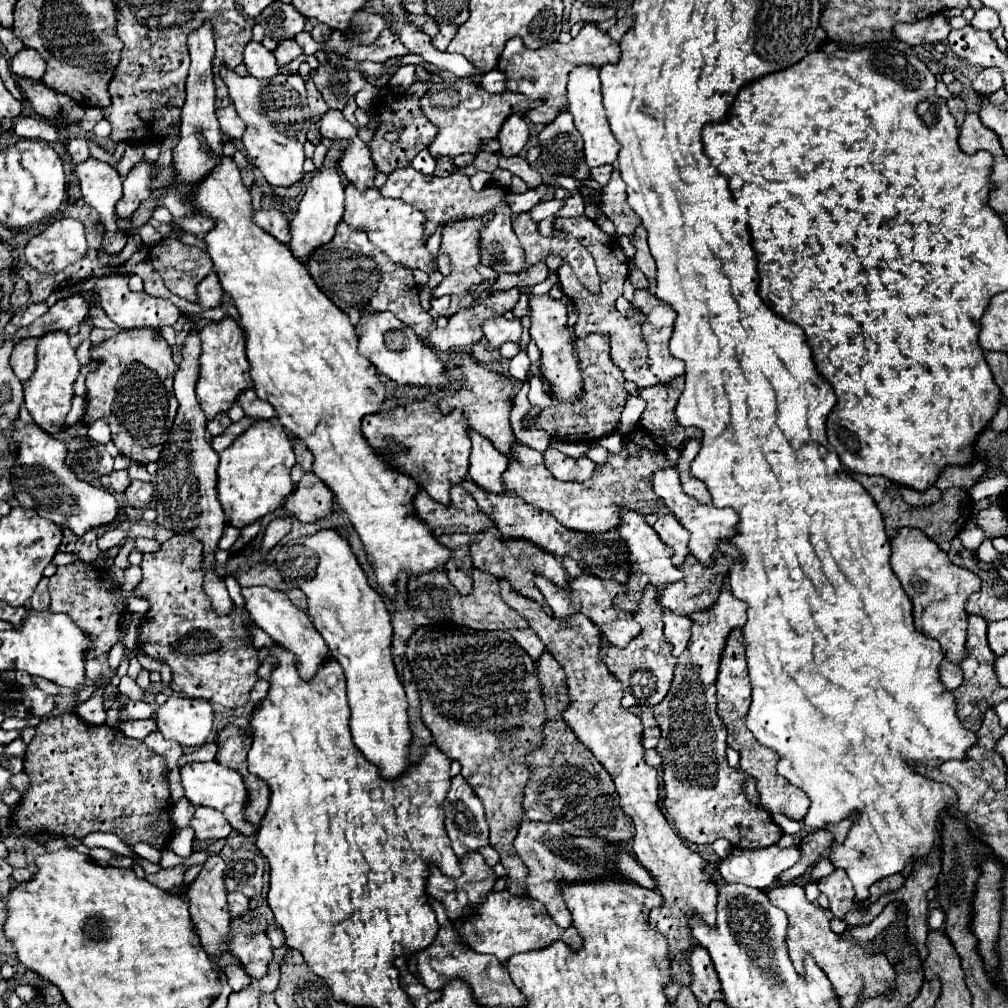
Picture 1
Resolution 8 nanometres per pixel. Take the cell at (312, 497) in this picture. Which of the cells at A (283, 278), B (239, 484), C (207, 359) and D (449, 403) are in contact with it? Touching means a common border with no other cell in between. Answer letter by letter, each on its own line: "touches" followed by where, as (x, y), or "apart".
A: touches (327, 486)
B: touches (287, 497)
C: apart
D: apart

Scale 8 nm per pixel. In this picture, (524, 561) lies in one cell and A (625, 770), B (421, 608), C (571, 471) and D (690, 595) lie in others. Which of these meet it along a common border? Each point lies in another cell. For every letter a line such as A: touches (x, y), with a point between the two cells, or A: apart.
A: touches (525, 596)
B: touches (486, 572)
C: apart
D: apart

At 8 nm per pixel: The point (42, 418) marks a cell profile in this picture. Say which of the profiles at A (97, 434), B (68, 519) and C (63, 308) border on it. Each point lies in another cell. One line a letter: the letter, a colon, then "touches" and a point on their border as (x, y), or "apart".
A: apart
B: touches (44, 431)
C: touches (54, 331)

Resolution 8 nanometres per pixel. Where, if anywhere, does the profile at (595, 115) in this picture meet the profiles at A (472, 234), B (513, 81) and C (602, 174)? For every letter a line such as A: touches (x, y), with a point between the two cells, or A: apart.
A: apart
B: touches (568, 79)
C: touches (603, 164)

